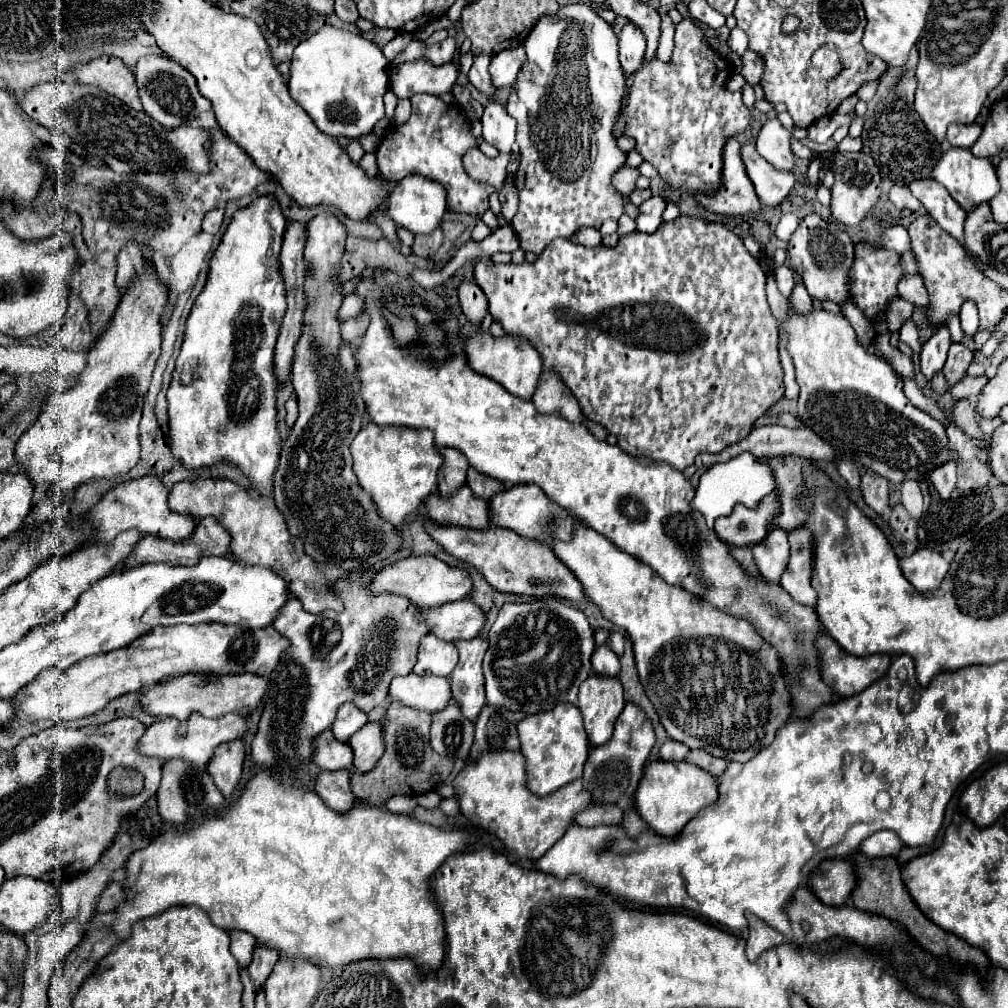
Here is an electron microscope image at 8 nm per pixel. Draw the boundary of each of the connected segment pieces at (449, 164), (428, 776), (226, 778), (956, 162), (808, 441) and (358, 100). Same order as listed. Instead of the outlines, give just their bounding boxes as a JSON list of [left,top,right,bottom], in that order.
[[377,95,495,217],[351,701,453,807],[207,739,245,799],[931,147,999,211],[719,425,839,463],[289,27,391,137]]

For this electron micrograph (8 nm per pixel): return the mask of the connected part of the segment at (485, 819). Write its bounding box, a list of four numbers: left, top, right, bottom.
[453,751,595,861]

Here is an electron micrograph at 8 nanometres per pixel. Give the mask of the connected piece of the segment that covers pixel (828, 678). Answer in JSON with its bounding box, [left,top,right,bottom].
[817,635,891,697]

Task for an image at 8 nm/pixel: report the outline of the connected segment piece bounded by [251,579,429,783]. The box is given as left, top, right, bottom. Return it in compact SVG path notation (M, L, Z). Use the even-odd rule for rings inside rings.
M351 579L351 583L343 583L345 609L341 613L325 611L311 615L303 611L299 599L291 597L273 623L273 627L291 641L291 649L281 657L279 665L269 677L269 695L265 699L265 709L251 749L253 761L269 769L279 781L299 783L297 771L311 761L313 737L325 729L331 729L335 713L345 701L355 701L355 705L361 707L363 713L369 713L387 699L391 679L397 675L409 675L415 667L419 641L423 639L423 635L429 633L427 623L419 619L421 613L409 599L391 593L373 595L371 591L367 591L367 583L371 583L371 579Z

